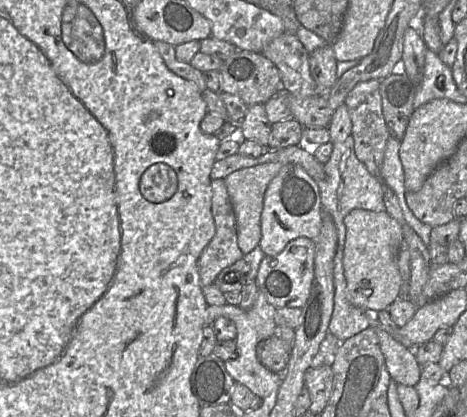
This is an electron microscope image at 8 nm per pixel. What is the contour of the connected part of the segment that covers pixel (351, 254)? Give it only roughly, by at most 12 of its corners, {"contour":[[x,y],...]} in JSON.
{"contour":[[386,211],[344,218],[350,303],[381,311],[402,295],[401,224]]}

